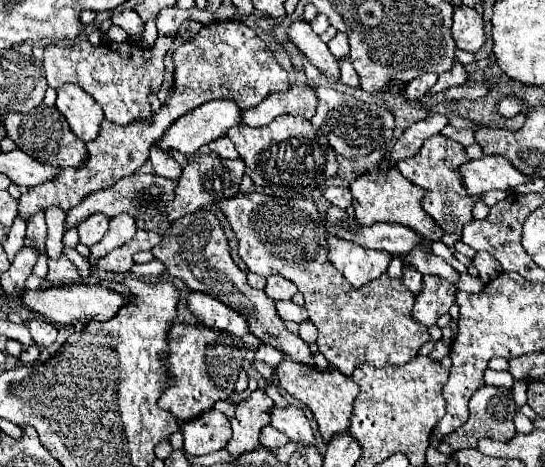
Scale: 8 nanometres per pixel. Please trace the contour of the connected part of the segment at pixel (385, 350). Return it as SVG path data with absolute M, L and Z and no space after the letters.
M239 193L231 199L219 199L215 205L229 221L237 239L239 257L251 273L265 277L281 275L299 287L305 297L303 307L319 329L319 353L341 373L351 375L359 363L373 367L403 365L429 341L429 331L419 327L411 315L415 295L407 291L401 279L385 273L375 283L355 289L331 267L327 259L327 231L323 231L323 217L313 201Z

